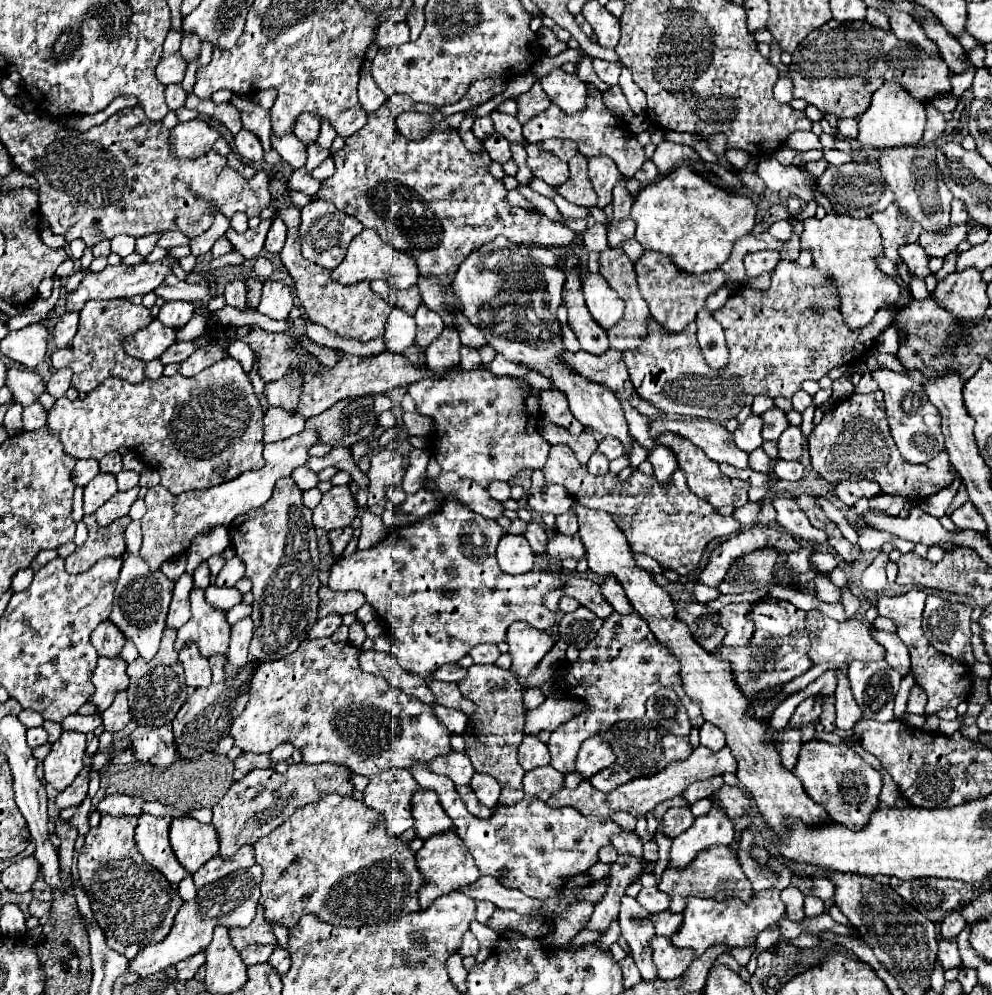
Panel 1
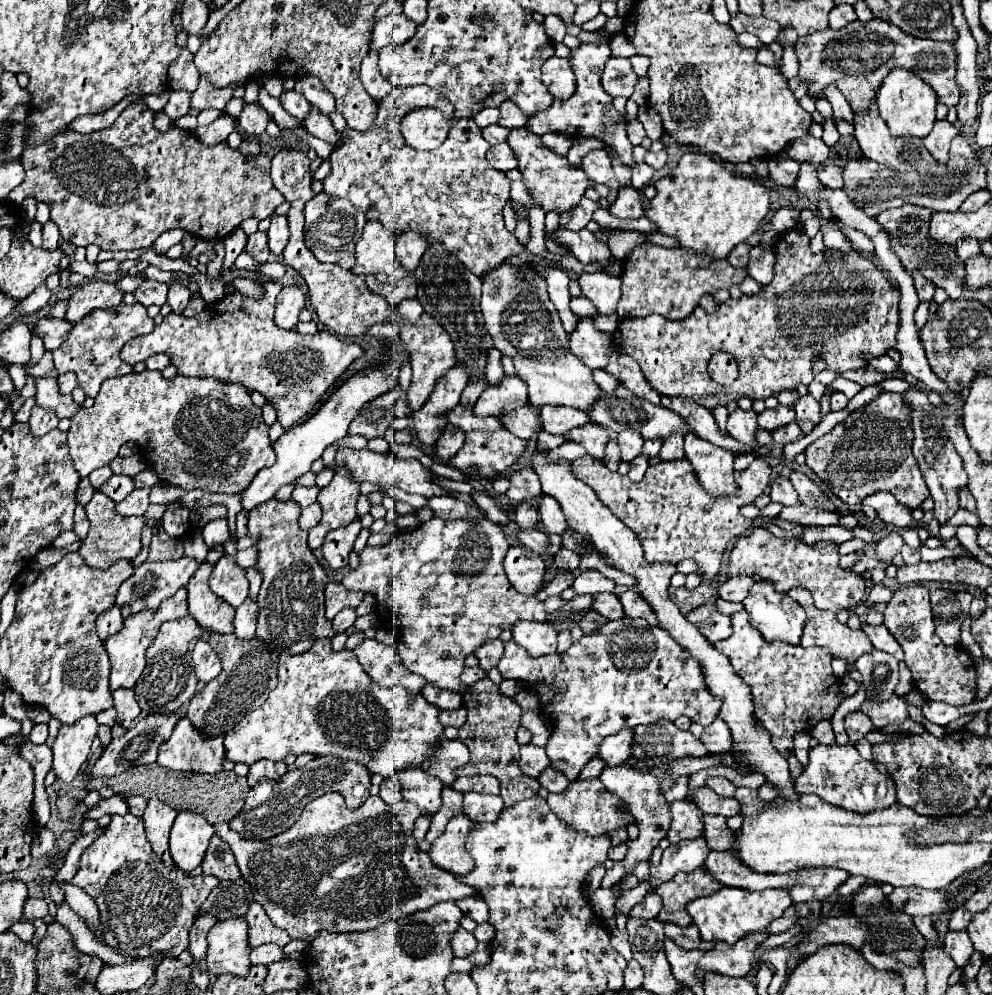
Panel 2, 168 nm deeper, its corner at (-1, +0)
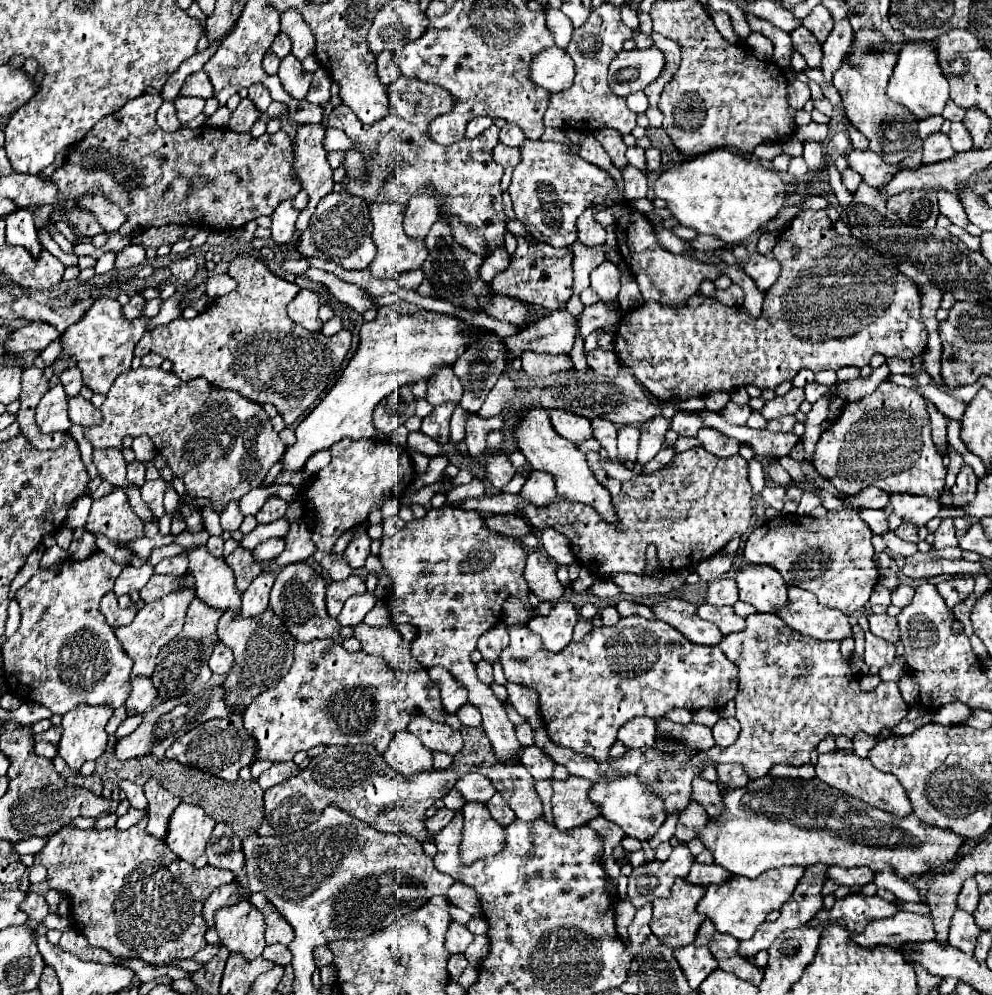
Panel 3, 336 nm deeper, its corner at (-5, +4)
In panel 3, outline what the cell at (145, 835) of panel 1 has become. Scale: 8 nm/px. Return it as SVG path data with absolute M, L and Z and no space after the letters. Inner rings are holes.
M150 777L148 783L144 785L144 793L148 799L148 827L146 827L146 831L150 835L156 835L158 839L164 839L166 829L168 829L168 819L182 799L178 799L170 791L166 791L160 783L156 783L154 777Z

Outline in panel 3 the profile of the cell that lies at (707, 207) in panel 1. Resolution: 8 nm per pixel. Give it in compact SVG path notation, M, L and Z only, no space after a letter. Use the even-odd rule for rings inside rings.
M716 149L664 171L654 185L654 193L666 201L672 215L684 227L716 235L728 245L734 245L778 215L784 205L786 185L766 165L728 149Z

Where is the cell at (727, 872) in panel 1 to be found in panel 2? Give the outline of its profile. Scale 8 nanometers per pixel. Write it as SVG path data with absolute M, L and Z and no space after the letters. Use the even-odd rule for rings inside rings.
M696 869L692 873L676 873L670 881L656 887L658 895L664 901L664 907L658 915L660 921L674 921L686 927L692 919L686 913L686 903L698 897L706 897L722 889L722 883L714 881L714 877L704 869Z

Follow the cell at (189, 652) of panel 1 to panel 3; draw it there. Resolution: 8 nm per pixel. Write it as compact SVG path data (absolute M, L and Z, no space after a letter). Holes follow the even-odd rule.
M216 645L210 657L210 671L216 675L224 675L234 665L234 655L226 645Z

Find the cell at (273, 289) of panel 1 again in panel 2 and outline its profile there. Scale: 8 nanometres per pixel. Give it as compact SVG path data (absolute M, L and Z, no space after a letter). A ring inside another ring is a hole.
M286 285L276 299L276 315L274 315L276 325L282 329L292 329L298 323L298 313L302 311L304 303L306 303L306 297L302 289L294 285Z

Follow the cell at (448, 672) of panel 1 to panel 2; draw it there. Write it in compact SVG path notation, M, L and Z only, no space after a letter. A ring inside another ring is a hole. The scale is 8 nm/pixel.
M464 667L460 679L464 685L470 685L470 683L476 683L478 679L482 679L486 675L486 671L482 671L480 667Z

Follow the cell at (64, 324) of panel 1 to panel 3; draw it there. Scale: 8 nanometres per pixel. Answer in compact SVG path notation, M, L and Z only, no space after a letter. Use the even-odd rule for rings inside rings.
M34 321L24 327L14 329L12 339L6 341L6 347L12 353L22 353L22 351L32 351L32 349L42 351L58 337L60 337L60 333L54 327L50 327L42 321Z

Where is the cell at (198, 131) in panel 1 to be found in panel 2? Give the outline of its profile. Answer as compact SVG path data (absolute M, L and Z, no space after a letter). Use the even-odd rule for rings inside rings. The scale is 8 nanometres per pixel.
M222 113L214 123L204 125L204 127L196 127L194 135L198 135L198 139L206 145L216 145L216 143L226 141L226 137L234 131L234 125L236 125L236 121L230 115Z

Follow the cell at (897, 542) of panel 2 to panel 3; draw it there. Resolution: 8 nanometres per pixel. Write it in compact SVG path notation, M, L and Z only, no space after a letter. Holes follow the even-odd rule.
M902 523L894 533L904 541L912 541L912 543L920 541L918 539L918 525L914 525L914 523Z

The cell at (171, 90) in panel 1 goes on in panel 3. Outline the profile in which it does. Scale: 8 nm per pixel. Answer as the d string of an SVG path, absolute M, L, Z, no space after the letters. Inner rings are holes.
M178 97L176 101L176 111L178 111L178 119L182 123L188 123L190 119L194 119L196 115L202 113L204 109L204 99L198 99L198 97Z

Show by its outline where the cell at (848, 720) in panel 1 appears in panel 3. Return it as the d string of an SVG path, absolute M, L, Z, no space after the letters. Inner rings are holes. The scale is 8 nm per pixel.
M858 733L858 735L854 737L854 753L856 753L858 757L866 757L868 751L870 751L876 743L878 743L876 737L870 737L870 735L862 735L862 733Z

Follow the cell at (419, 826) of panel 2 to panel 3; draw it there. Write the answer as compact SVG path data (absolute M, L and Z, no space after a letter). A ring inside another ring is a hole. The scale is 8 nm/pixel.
M446 807L438 809L436 815L432 815L432 817L426 821L426 825L428 825L428 833L434 835L434 833L442 831L442 829L452 821L452 817L454 817L454 811L450 811L450 809L446 809Z

